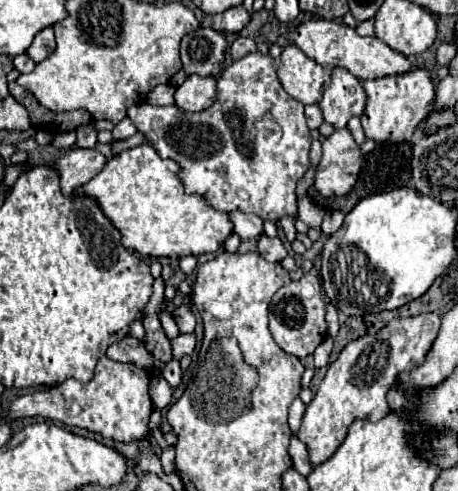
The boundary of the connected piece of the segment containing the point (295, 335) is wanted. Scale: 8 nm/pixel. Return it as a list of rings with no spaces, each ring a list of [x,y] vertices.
[[[318,264],[304,274],[298,282],[290,282],[288,286],[282,286],[270,300],[270,332],[276,340],[276,344],[298,358],[306,358],[314,352],[318,344],[324,342],[328,336],[326,328],[326,304],[320,296],[320,282],[318,282]]]

